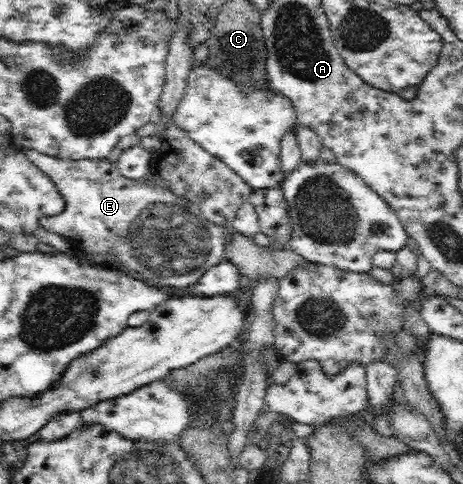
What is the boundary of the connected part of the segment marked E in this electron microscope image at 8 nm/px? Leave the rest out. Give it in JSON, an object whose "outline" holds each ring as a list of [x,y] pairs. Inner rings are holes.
{"outline":[[[25,149],[25,152],[30,162],[52,178],[54,186],[66,202],[61,214],[44,215],[40,219],[40,225],[48,231],[58,233],[74,247],[90,253],[116,255],[121,269],[164,289],[186,289],[196,283],[210,267],[225,260],[226,239],[234,229],[217,226],[206,220],[202,210],[198,209],[198,204],[175,195],[172,189],[128,179],[118,169],[117,162],[110,162],[107,158],[66,160],[34,149]]]}

